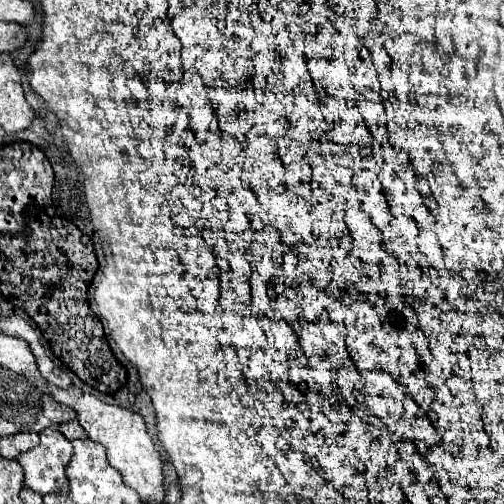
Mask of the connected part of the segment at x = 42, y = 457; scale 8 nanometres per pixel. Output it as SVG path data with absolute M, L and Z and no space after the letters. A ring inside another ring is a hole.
M46 427L40 431L40 443L16 457L24 469L24 485L40 495L68 493L70 483L66 477L66 463L70 463L72 453L72 443L58 427Z

